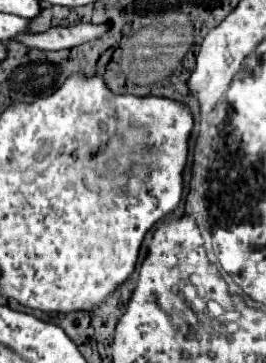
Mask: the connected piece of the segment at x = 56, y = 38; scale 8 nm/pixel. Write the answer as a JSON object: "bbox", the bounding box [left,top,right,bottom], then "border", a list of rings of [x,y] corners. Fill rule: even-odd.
{"bbox":[17,23,107,51],"border":[[[81,23],[73,27],[53,27],[47,33],[29,33],[17,37],[19,43],[27,47],[39,47],[47,51],[59,51],[67,47],[75,47],[79,43],[87,43],[97,39],[107,31],[107,25],[91,25],[91,23]]]}

